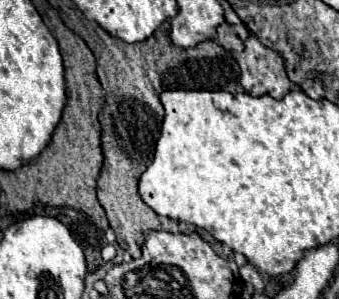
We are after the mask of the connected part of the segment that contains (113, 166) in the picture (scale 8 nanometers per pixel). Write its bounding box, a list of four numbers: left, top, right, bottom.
[97,106,179,259]

